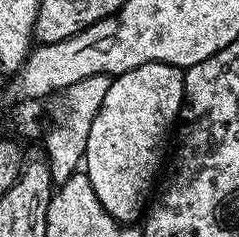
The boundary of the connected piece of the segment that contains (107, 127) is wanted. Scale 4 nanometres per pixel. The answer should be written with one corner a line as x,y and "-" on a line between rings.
143,63
143,67
116,74
110,80
103,107
99,107
91,135
87,135
83,172
107,215
116,221
142,220
166,160
165,144
170,144
184,100
185,74
167,63

